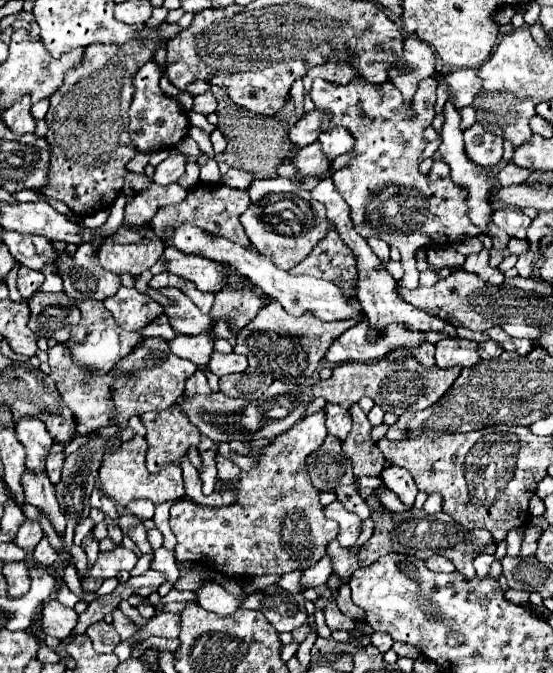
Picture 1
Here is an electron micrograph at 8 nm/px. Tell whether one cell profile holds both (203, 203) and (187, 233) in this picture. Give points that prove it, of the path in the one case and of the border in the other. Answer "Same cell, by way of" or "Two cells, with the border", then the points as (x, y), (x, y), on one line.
Two cells, with the border (166, 238), (170, 238), (171, 229), (176, 229), (183, 223), (190, 223), (195, 224), (200, 230), (208, 234), (223, 236), (243, 246)

